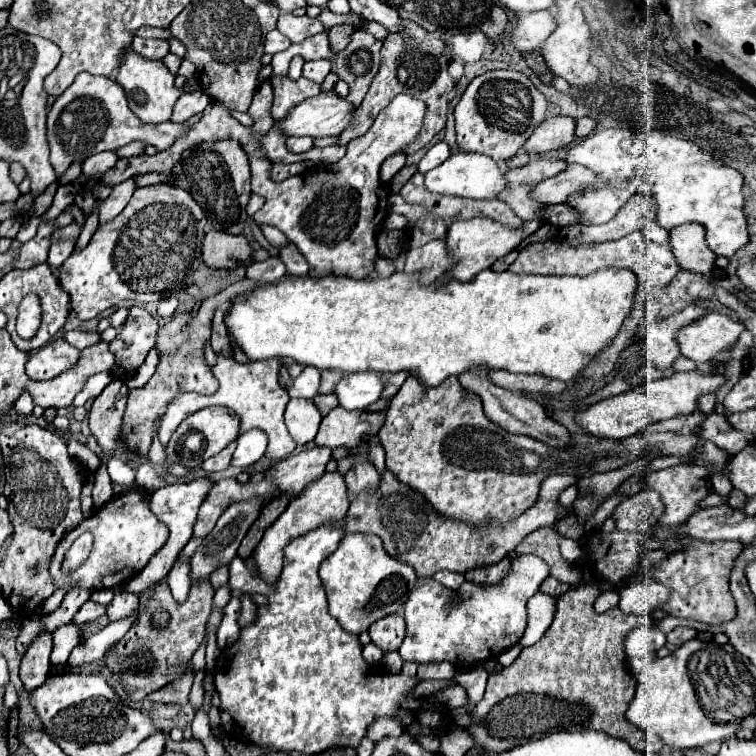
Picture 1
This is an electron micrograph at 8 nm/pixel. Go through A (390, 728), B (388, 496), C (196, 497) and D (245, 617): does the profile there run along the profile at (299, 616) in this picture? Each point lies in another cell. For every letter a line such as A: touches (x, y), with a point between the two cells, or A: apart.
A: touches (387, 717)
B: touches (344, 527)
C: apart
D: touches (252, 621)

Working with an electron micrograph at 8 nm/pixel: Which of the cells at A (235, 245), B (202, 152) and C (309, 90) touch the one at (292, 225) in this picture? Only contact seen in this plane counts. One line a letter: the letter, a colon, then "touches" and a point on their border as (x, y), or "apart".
A: apart
B: touches (249, 168)
C: touches (273, 100)

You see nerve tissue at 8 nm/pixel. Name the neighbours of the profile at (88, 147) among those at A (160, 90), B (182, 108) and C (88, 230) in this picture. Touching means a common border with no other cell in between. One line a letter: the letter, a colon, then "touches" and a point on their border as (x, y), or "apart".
A: touches (131, 109)
B: touches (176, 122)
C: apart

